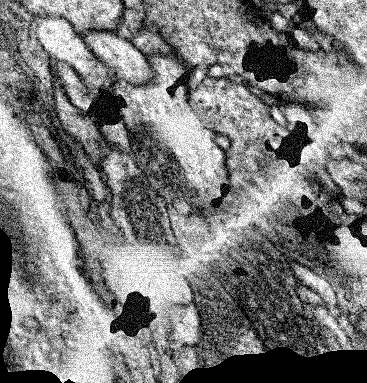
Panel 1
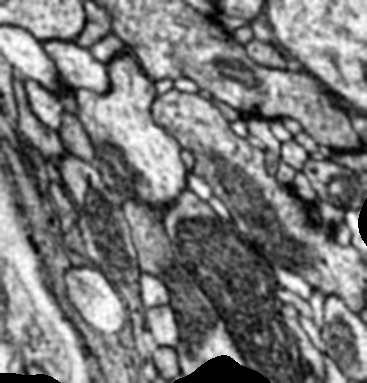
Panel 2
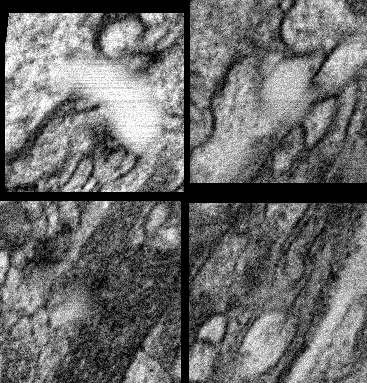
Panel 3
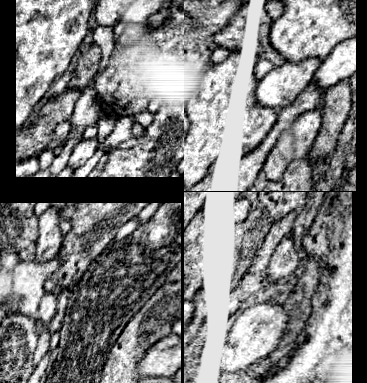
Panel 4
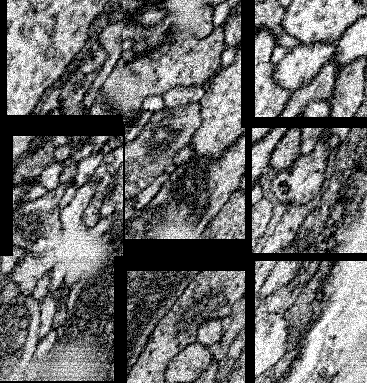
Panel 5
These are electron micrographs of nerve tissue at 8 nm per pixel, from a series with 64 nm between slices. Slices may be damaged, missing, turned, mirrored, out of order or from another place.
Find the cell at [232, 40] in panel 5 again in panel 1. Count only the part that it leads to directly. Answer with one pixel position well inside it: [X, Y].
[132, 23]

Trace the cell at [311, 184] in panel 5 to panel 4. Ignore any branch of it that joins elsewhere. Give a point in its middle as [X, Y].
[279, 199]

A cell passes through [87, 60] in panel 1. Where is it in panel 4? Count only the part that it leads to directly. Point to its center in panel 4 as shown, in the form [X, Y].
[349, 58]

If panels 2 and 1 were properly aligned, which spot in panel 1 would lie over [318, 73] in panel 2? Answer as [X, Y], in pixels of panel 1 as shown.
[356, 59]

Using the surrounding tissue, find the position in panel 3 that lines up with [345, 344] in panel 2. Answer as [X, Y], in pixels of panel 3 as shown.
[12, 381]

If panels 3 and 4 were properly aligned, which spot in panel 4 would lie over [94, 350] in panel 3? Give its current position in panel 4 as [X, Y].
[80, 349]

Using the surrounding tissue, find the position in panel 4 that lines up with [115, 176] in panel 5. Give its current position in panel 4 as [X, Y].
[114, 152]

